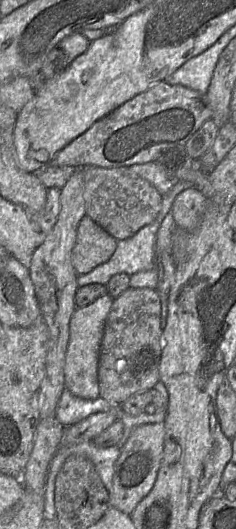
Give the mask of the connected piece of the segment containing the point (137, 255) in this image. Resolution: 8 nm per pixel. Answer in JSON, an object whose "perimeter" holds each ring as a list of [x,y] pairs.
{"perimeter":[[[177,181],[172,186],[172,188],[162,195],[162,204],[161,209],[157,215],[157,218],[150,224],[143,226],[139,229],[133,236],[123,239],[117,240],[117,247],[112,254],[112,256],[104,263],[96,266],[90,272],[77,275],[77,286],[81,287],[90,283],[99,283],[102,285],[106,285],[110,278],[117,273],[127,273],[128,275],[132,275],[134,273],[145,271],[152,269],[156,266],[156,251],[155,251],[155,243],[156,243],[156,233],[161,224],[163,218],[170,211],[172,203],[175,197],[185,189],[195,187],[189,181]]]}

